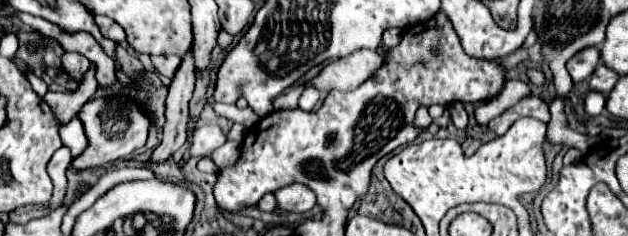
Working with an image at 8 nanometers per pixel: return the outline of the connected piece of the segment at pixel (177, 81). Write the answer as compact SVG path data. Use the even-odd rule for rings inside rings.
M192 52L182 58L182 66L172 78L166 98L166 124L164 138L160 146L152 154L152 162L162 162L170 154L174 154L186 142L186 126L188 126L188 102L194 92L194 64Z

